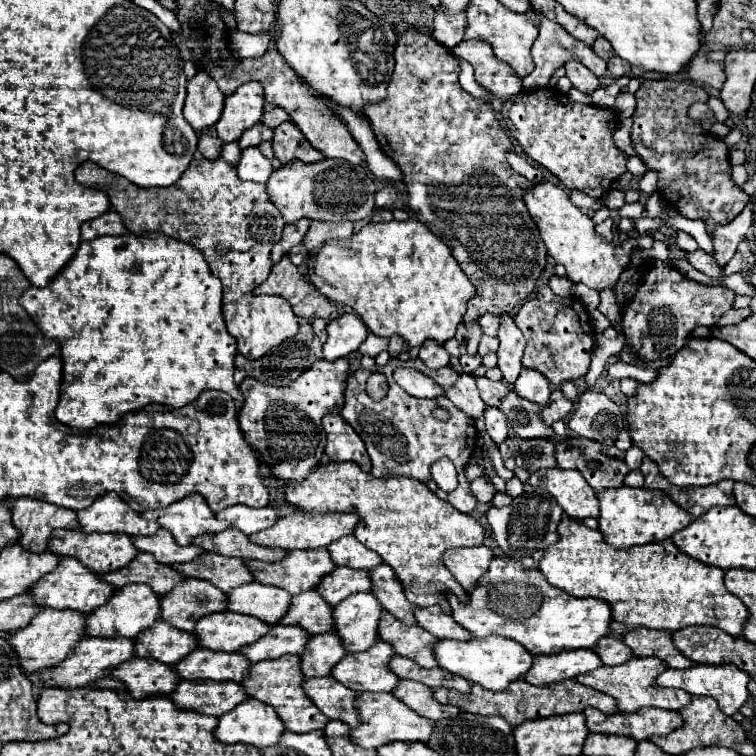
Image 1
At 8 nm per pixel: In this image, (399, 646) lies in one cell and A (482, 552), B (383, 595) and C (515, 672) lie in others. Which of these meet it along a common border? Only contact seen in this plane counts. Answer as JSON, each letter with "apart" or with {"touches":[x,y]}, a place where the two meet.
{"A":"apart","B":{"touches":[398,619]},"C":{"touches":[434,653]}}

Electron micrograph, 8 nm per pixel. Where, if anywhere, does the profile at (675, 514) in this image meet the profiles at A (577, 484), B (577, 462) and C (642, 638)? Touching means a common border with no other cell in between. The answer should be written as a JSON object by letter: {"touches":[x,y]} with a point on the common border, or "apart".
{"A":{"touches":[598,504]},"B":{"touches":[610,487]},"C":"apart"}

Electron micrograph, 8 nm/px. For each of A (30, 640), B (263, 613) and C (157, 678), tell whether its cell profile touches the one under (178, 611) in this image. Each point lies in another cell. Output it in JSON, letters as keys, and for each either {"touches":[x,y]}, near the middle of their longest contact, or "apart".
{"A":"apart","B":{"touches":[226,601]},"C":"apart"}

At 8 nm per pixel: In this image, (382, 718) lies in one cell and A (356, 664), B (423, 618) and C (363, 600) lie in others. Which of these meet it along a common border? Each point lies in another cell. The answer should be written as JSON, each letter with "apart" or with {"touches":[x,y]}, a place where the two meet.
{"A":{"touches":[374,691]},"B":"apart","C":"apart"}

